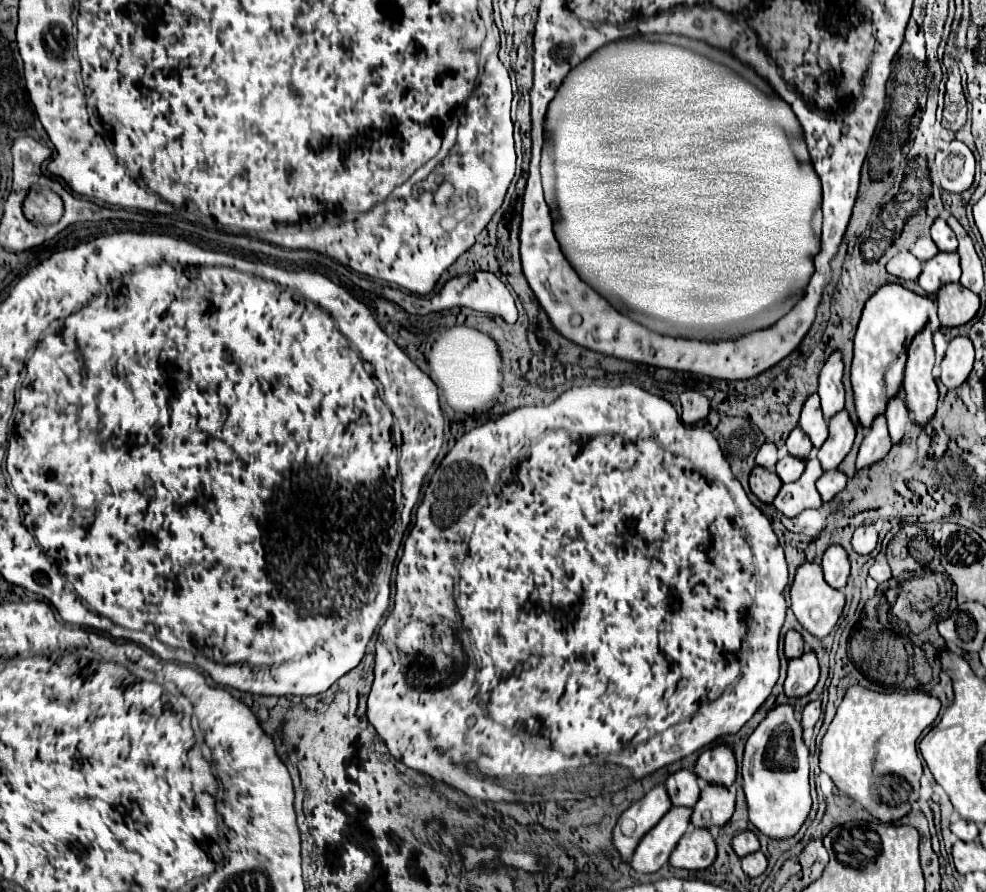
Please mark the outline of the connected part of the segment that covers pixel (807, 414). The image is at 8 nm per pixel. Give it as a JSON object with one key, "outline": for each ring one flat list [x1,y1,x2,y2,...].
{"outline":[[812,394,800,412,800,428,806,432,806,436,812,440,814,448,820,448,828,436,828,426,820,414,820,398,818,394]]}

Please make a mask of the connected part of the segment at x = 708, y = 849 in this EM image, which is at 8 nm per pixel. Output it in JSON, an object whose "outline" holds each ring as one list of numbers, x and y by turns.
{"outline":[[692,830,684,834,670,854,668,864,684,870,704,870,716,858,716,844,710,830]]}

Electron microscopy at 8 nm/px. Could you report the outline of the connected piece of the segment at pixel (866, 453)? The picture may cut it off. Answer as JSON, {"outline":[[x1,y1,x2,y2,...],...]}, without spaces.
{"outline":[[884,416,876,418,876,422,870,428,870,434,864,438,864,442,860,444,858,456,856,456,856,470,868,468,876,462,880,462,892,448,888,430,886,430,886,420]]}

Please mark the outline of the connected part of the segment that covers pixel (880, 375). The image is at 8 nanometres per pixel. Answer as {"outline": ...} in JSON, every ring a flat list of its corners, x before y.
{"outline":[[900,284,882,286,866,302,854,338,854,358,850,370,856,416,864,432,870,428,876,416,884,414,888,400,898,394,902,386,908,346,912,338,928,324,930,308,932,300,928,296,918,296,916,292,902,288]]}

